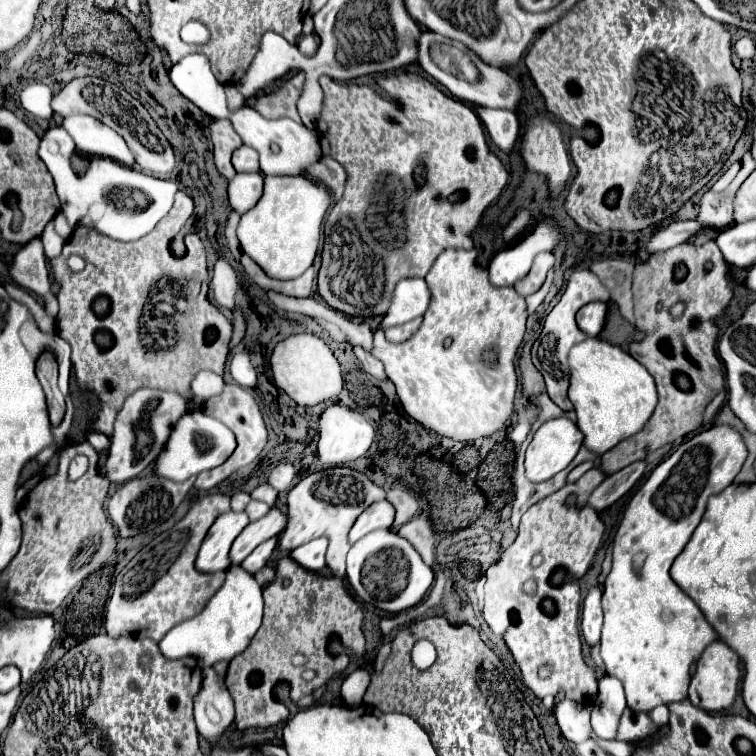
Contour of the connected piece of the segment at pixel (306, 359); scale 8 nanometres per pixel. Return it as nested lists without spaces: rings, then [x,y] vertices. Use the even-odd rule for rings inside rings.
[[[302,333],[290,335],[288,339],[280,341],[270,357],[274,385],[286,391],[298,405],[318,405],[332,397],[338,397],[344,389],[342,367],[334,355],[334,351],[316,335]]]

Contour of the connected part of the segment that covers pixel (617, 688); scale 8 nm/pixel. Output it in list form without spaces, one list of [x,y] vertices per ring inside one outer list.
[[[606,675],[598,683],[598,699],[592,711],[592,729],[600,739],[614,739],[622,711],[626,709],[624,687],[618,679]]]

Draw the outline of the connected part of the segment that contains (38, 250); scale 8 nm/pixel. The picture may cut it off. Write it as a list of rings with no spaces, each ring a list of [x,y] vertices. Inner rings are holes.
[[[36,237],[28,241],[12,259],[8,265],[8,275],[12,281],[16,281],[20,287],[34,291],[44,299],[46,311],[56,317],[58,313],[58,301],[50,291],[50,279],[48,279],[48,269],[46,269],[46,259],[44,259],[44,249],[42,241]]]

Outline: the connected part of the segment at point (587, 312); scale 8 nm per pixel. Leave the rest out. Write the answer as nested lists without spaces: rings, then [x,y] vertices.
[[[588,303],[576,313],[576,323],[578,327],[588,335],[588,337],[598,337],[606,321],[606,303]]]

